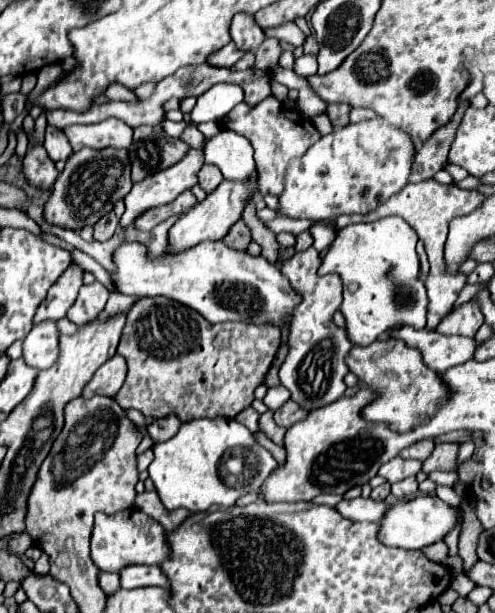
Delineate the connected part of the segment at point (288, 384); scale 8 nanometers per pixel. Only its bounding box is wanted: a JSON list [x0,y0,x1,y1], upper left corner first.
[280,247,354,411]

